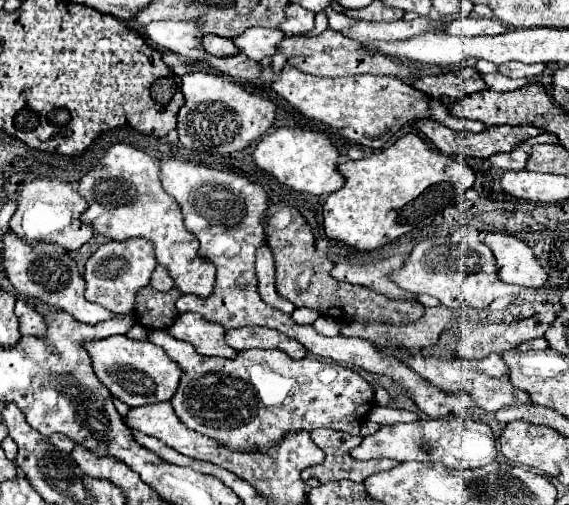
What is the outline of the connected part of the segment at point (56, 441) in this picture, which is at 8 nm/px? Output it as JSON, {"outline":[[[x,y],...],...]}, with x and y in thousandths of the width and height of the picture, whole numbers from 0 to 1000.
{"outline":[[[93,859],[90,867],[86,867],[86,875],[97,883],[97,891],[104,891],[104,895],[114,895],[114,899],[121,899],[125,891],[128,891],[128,875],[118,867],[118,863],[111,863],[111,859]]]}

